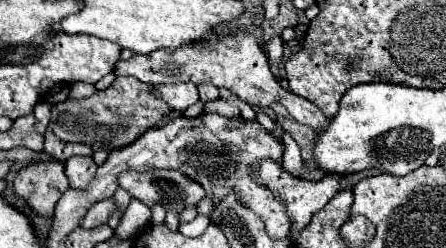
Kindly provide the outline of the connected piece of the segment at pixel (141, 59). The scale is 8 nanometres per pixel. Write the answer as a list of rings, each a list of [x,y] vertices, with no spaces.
[[[247,32],[237,34],[237,36],[227,36],[219,38],[213,34],[213,38],[205,46],[183,46],[177,50],[155,50],[153,54],[133,54],[129,60],[119,60],[113,68],[117,76],[135,76],[141,82],[147,84],[179,84],[179,82],[211,82],[215,86],[225,86],[233,90],[241,100],[247,104],[257,104],[257,106],[269,106],[273,102],[281,102],[293,120],[299,124],[311,126],[315,132],[323,132],[331,118],[323,116],[317,106],[303,98],[285,98],[285,88],[277,82],[277,78],[269,70],[267,56],[263,50],[257,46],[255,38]]]

